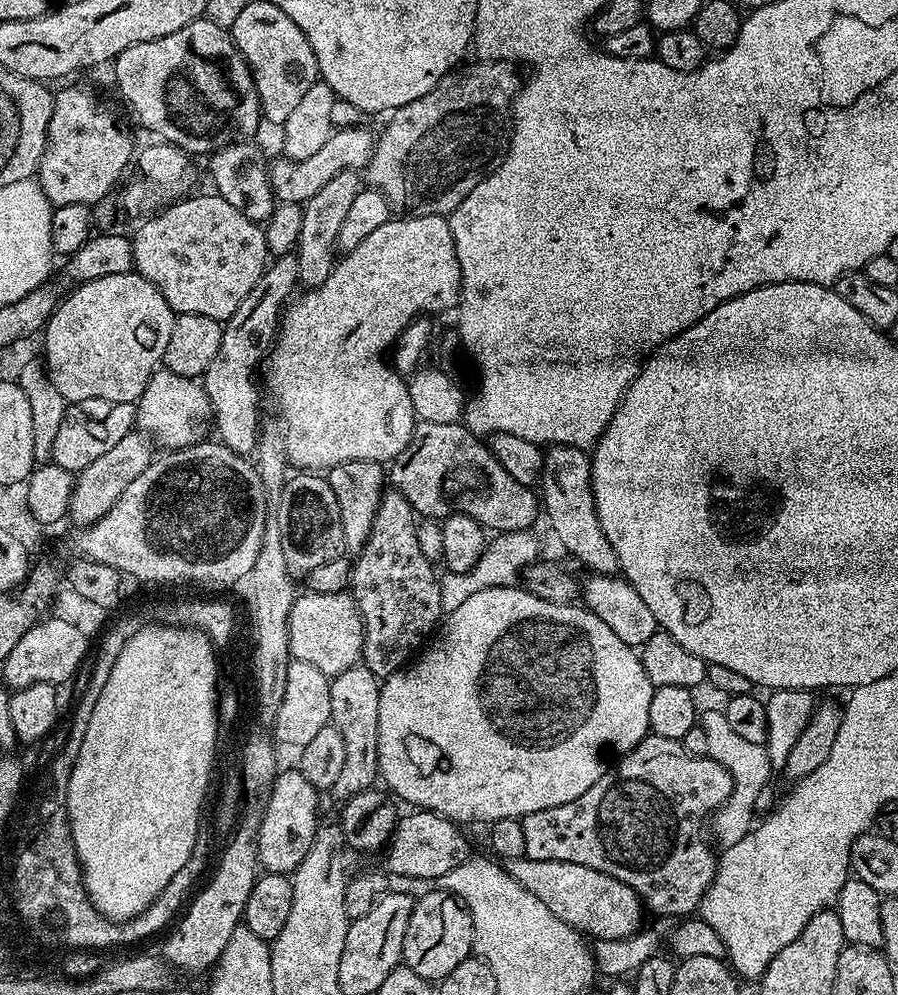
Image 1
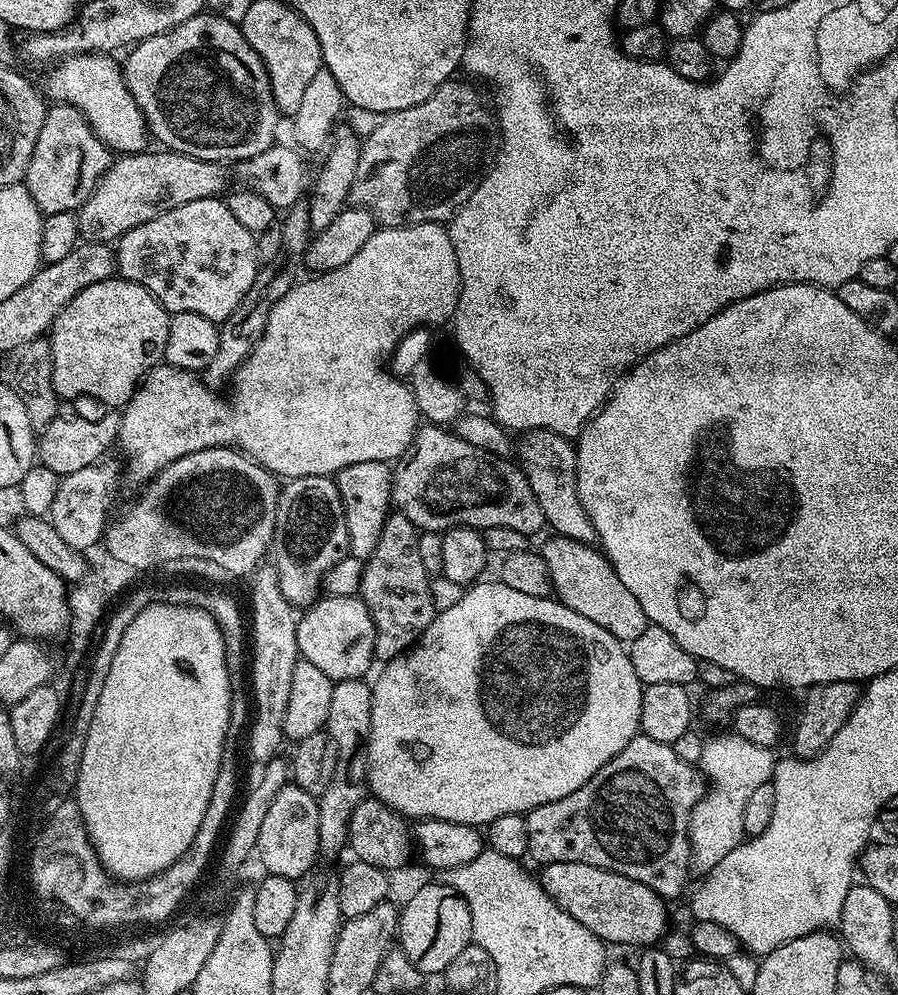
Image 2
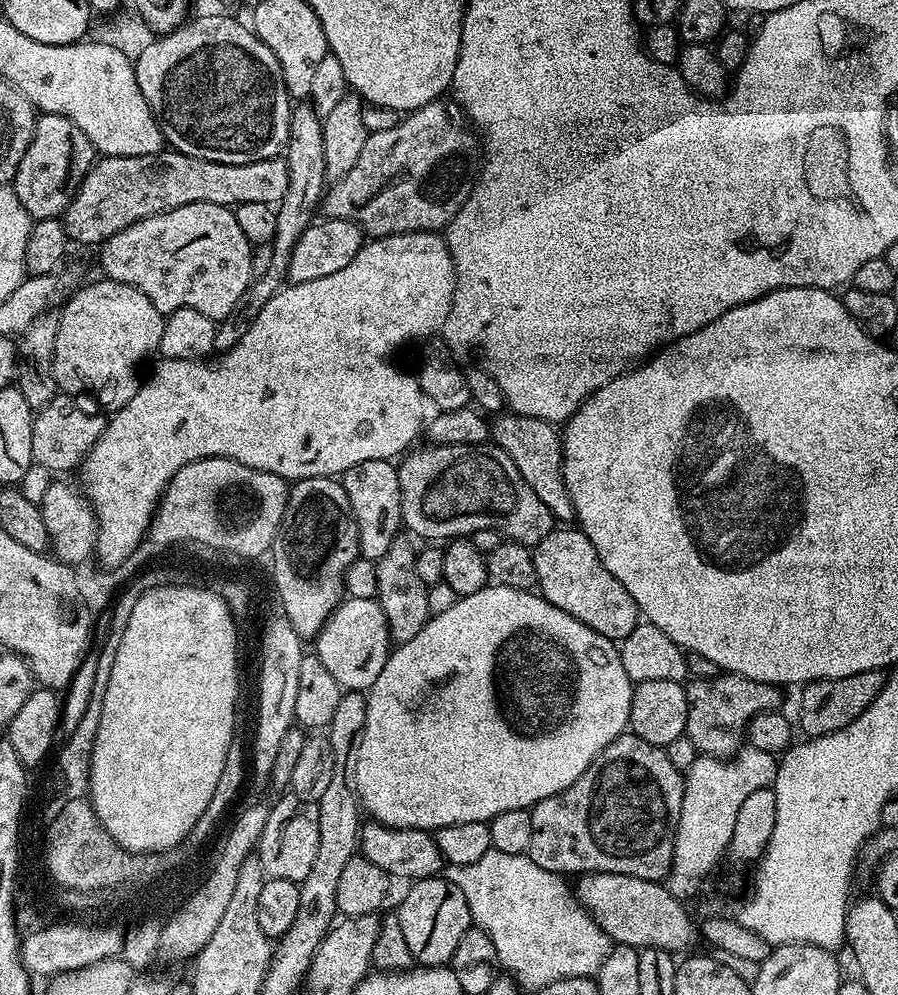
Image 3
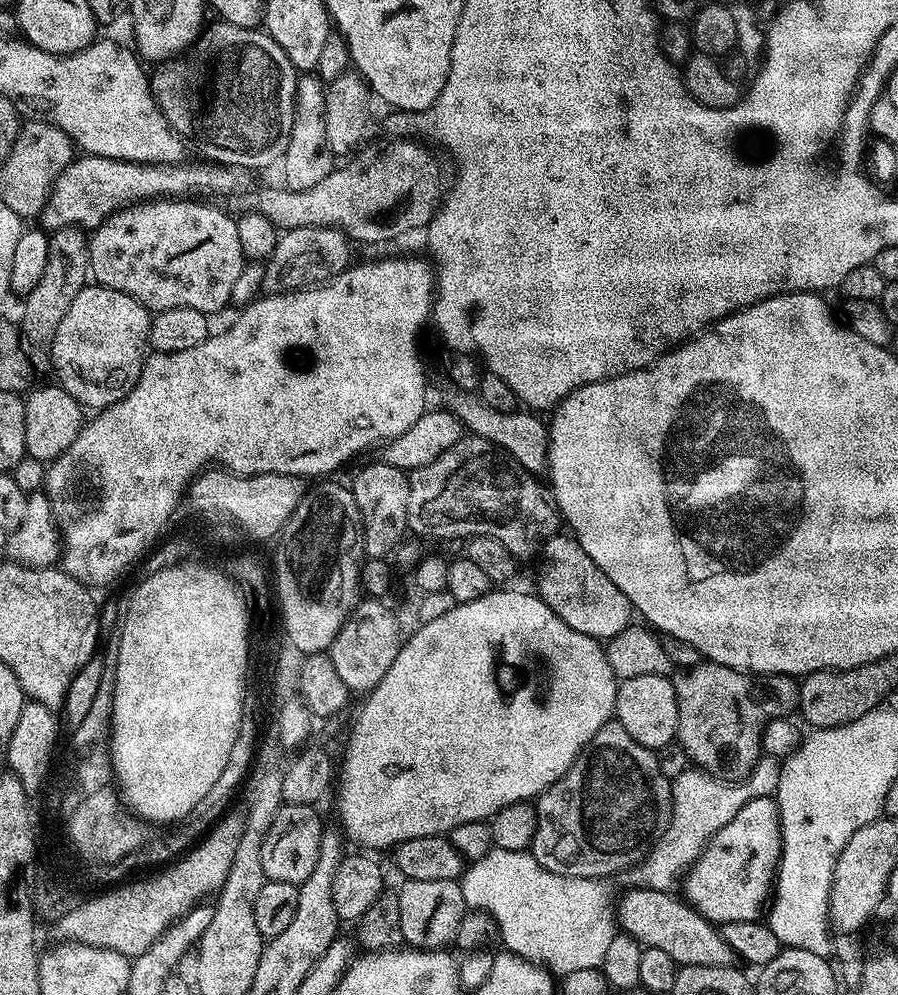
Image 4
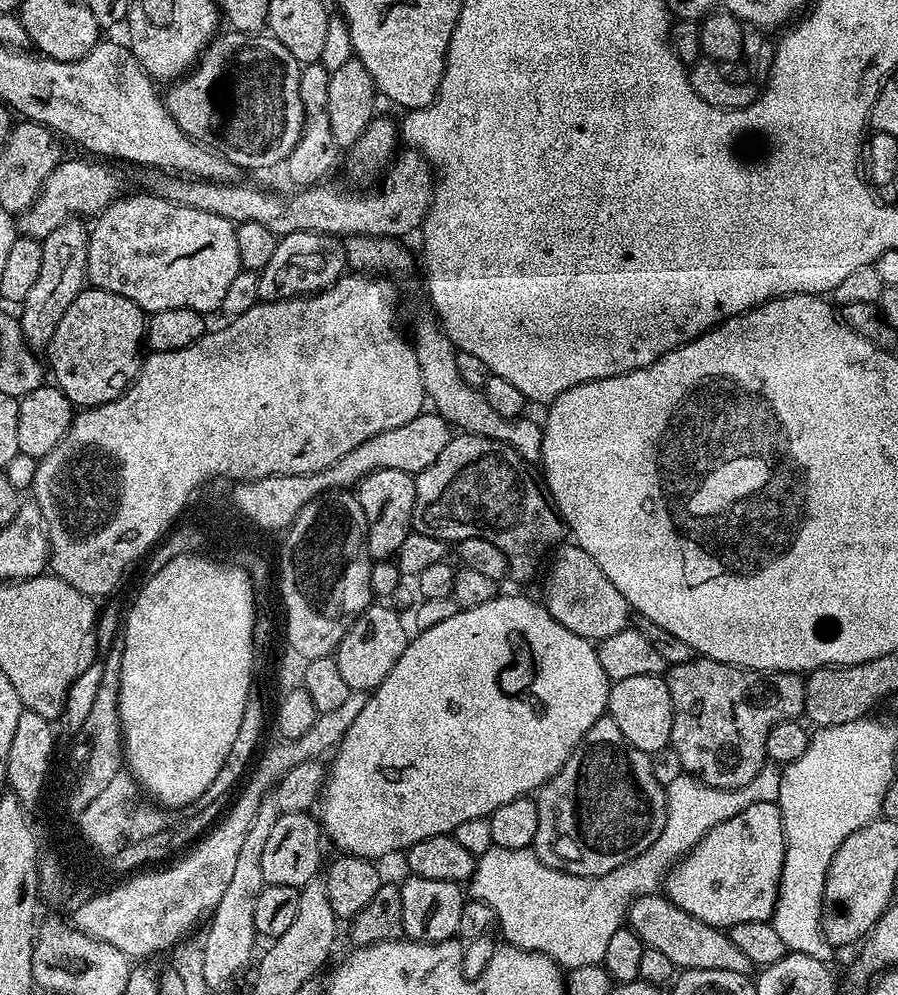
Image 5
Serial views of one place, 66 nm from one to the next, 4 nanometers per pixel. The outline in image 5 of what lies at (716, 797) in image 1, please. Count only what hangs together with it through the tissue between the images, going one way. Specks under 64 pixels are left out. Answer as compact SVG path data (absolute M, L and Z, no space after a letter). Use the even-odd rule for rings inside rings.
M607 714L600 716L598 722L594 722L594 726L590 726L590 730L586 730L586 734L581 738L579 744L573 748L570 758L566 758L566 762L558 770L558 774L554 774L539 788L534 799L538 806L538 834L534 834L532 843L536 856L546 866L550 866L554 870L569 872L575 876L605 876L610 874L610 870L638 858L656 841L658 834L662 834L662 826L668 817L668 793L665 785L660 784L658 778L654 776L651 755L630 746L630 742L626 742L622 730L618 730L618 722L614 722L614 718Z

